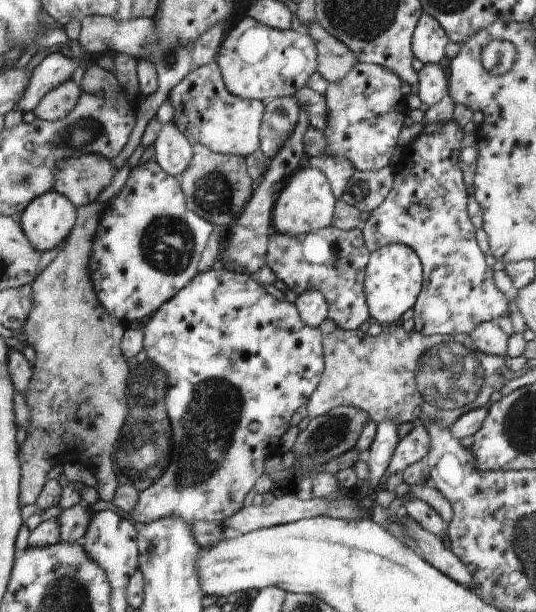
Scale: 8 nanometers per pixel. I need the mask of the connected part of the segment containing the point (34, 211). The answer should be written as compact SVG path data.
M54 189L26 208L21 224L30 243L45 253L68 241L76 228L79 209L66 195Z

